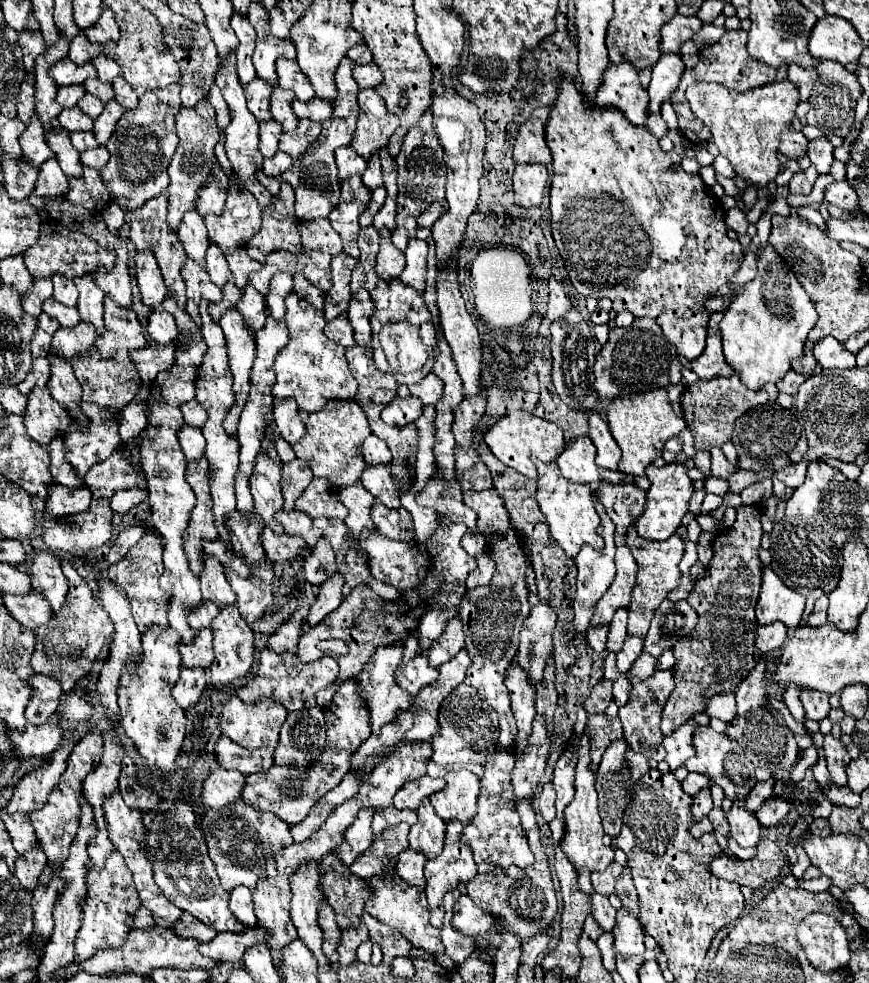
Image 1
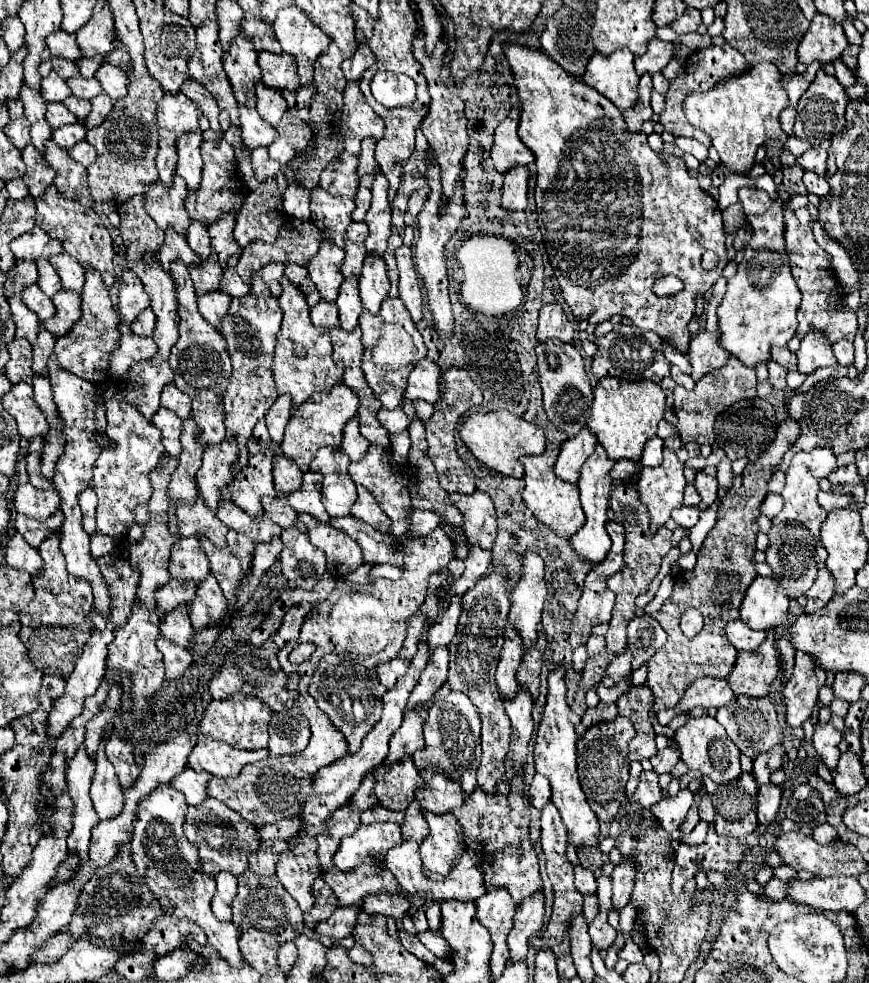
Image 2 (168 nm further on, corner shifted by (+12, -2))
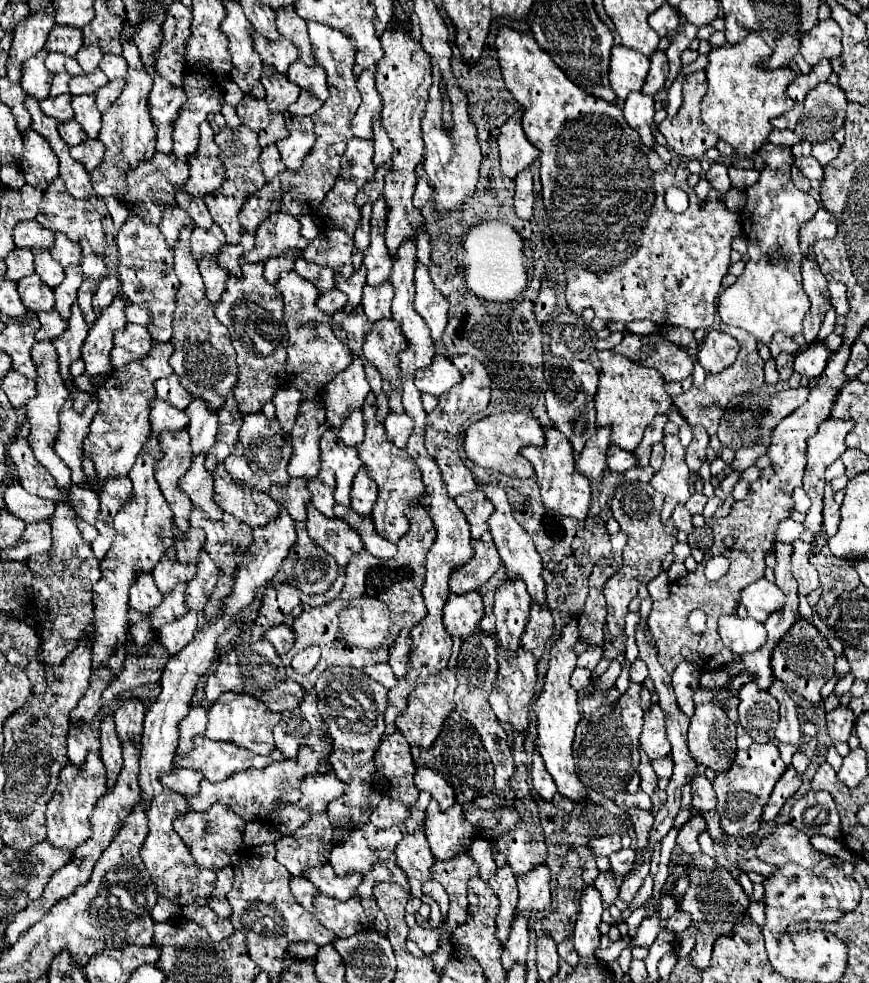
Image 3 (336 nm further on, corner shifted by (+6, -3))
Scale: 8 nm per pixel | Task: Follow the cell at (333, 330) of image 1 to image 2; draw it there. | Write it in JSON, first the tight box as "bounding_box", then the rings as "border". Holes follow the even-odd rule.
{"bounding_box":[310,301,338,327],"border":[[[318,301],[318,305],[310,307],[310,319],[314,325],[318,327],[338,327],[338,309],[336,309],[336,303],[330,303],[330,301]]]}

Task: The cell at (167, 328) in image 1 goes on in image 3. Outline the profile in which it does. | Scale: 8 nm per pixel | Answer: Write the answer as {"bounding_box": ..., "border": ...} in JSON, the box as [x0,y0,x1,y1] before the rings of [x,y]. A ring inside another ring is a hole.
{"bounding_box":[126,304,152,326],"border":[[[130,304],[126,308],[126,318],[132,324],[140,324],[140,326],[148,326],[152,322],[152,318],[148,316],[148,312],[144,312],[144,308],[136,308],[136,304]]]}

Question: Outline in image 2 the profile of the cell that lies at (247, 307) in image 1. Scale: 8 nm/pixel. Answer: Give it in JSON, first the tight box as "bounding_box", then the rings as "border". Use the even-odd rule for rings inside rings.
{"bounding_box":[220,259,250,297],"border":[[[228,259],[224,275],[222,275],[220,289],[226,291],[230,297],[244,297],[250,291],[250,285],[244,283],[240,279],[240,275],[236,273],[236,263],[238,263],[238,259]]]}

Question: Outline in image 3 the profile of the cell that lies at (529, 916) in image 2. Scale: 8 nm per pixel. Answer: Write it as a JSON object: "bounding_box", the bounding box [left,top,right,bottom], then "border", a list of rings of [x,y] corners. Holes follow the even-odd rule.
{"bounding_box":[516,864,551,914],"border":[[[540,864],[540,868],[534,868],[532,872],[518,876],[518,892],[520,900],[516,906],[516,912],[530,912],[538,914],[540,910],[548,908],[551,904],[550,870],[546,864]]]}

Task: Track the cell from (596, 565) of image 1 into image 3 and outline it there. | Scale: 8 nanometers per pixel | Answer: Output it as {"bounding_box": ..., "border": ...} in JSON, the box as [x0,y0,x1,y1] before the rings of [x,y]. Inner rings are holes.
{"bounding_box":[606,444,636,472],"border":[[[612,444],[606,452],[606,462],[608,462],[610,472],[626,472],[626,470],[634,468],[636,458],[632,456],[632,452],[624,452],[622,448],[616,448]]]}

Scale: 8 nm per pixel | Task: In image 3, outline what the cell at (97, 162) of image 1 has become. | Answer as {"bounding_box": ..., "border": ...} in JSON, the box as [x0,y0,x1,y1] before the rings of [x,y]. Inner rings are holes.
{"bounding_box":[70,140,104,172],"border":[[[84,140],[82,144],[78,146],[72,146],[70,148],[70,154],[84,164],[84,168],[90,172],[94,170],[100,162],[102,162],[102,156],[104,156],[104,146],[98,144],[98,140]]]}

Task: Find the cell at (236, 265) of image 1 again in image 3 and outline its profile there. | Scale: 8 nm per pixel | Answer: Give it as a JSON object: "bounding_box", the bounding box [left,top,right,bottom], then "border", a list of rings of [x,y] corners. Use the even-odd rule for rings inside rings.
{"bounding_box":[206,126,266,244],"border":[[[240,126],[238,130],[232,128],[222,128],[216,134],[216,144],[220,146],[220,160],[224,160],[224,166],[228,168],[228,180],[224,182],[224,186],[220,188],[220,192],[216,192],[216,196],[208,196],[206,206],[208,212],[214,220],[214,224],[218,224],[222,228],[222,232],[226,234],[226,242],[228,244],[240,244],[242,238],[242,228],[238,222],[238,214],[242,210],[242,206],[246,204],[248,196],[254,192],[254,186],[266,186],[258,156],[260,156],[260,144],[258,144],[258,136],[250,130]]]}

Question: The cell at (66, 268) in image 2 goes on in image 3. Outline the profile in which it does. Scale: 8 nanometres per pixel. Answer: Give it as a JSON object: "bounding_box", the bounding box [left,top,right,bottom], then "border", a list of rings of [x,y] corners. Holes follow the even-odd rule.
{"bounding_box":[50,234,82,268],"border":[[[56,234],[56,242],[50,248],[50,254],[54,260],[58,260],[64,268],[68,266],[78,266],[82,262],[82,250],[80,244],[72,244],[66,236]]]}

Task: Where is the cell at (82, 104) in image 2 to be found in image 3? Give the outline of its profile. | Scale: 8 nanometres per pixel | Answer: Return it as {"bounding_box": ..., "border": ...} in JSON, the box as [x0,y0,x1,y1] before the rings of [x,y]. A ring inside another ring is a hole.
{"bounding_box":[72,96,102,138],"border":[[[72,96],[72,108],[76,114],[76,122],[82,124],[88,138],[96,138],[102,114],[94,106],[94,96]]]}

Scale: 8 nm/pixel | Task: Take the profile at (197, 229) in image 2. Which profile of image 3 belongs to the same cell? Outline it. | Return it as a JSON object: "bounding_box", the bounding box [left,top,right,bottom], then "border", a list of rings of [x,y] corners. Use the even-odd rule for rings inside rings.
{"bounding_box":[176,192,214,230],"border":[[[180,192],[180,196],[176,198],[176,202],[180,204],[180,208],[184,212],[190,214],[190,218],[194,220],[196,226],[204,228],[204,230],[210,230],[210,226],[214,224],[212,218],[208,216],[208,210],[206,210],[206,204],[204,200],[188,200],[188,194],[186,192]]]}

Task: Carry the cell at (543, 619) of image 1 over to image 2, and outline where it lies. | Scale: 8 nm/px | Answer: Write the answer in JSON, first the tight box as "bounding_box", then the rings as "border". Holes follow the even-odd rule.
{"bounding_box":[508,553,546,645],"border":[[[524,553],[522,575],[516,587],[510,591],[510,615],[508,619],[516,625],[524,645],[532,645],[536,639],[536,627],[540,623],[542,607],[546,601],[544,561],[536,553]]]}

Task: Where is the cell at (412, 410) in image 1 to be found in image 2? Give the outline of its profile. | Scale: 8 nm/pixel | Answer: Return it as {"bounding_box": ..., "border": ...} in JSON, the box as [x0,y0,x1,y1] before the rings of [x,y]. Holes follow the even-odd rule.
{"bounding_box":[378,407,408,433],"border":[[[398,407],[398,409],[380,409],[378,411],[378,421],[382,423],[382,427],[388,433],[402,433],[408,427],[408,417],[406,413]]]}

